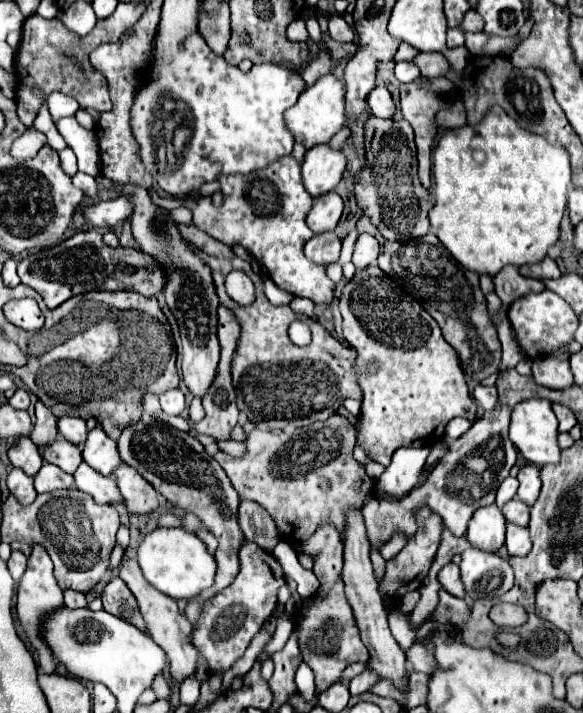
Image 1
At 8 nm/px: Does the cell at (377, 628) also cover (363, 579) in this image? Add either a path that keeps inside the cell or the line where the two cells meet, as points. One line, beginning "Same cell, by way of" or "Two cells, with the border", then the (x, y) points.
Same cell, by way of (374, 628)

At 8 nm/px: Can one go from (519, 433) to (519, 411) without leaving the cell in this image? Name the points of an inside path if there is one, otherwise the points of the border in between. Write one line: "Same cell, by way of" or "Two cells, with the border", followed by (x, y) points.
Same cell, by way of (522, 422)

